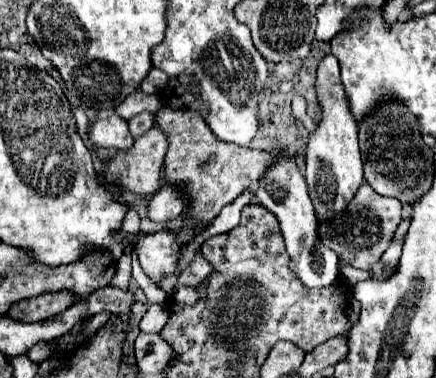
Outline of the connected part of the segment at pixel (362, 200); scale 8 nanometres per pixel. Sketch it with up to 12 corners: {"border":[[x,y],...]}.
{"border":[[363,184],[319,224],[323,244],[367,270],[401,222],[401,204]]}

